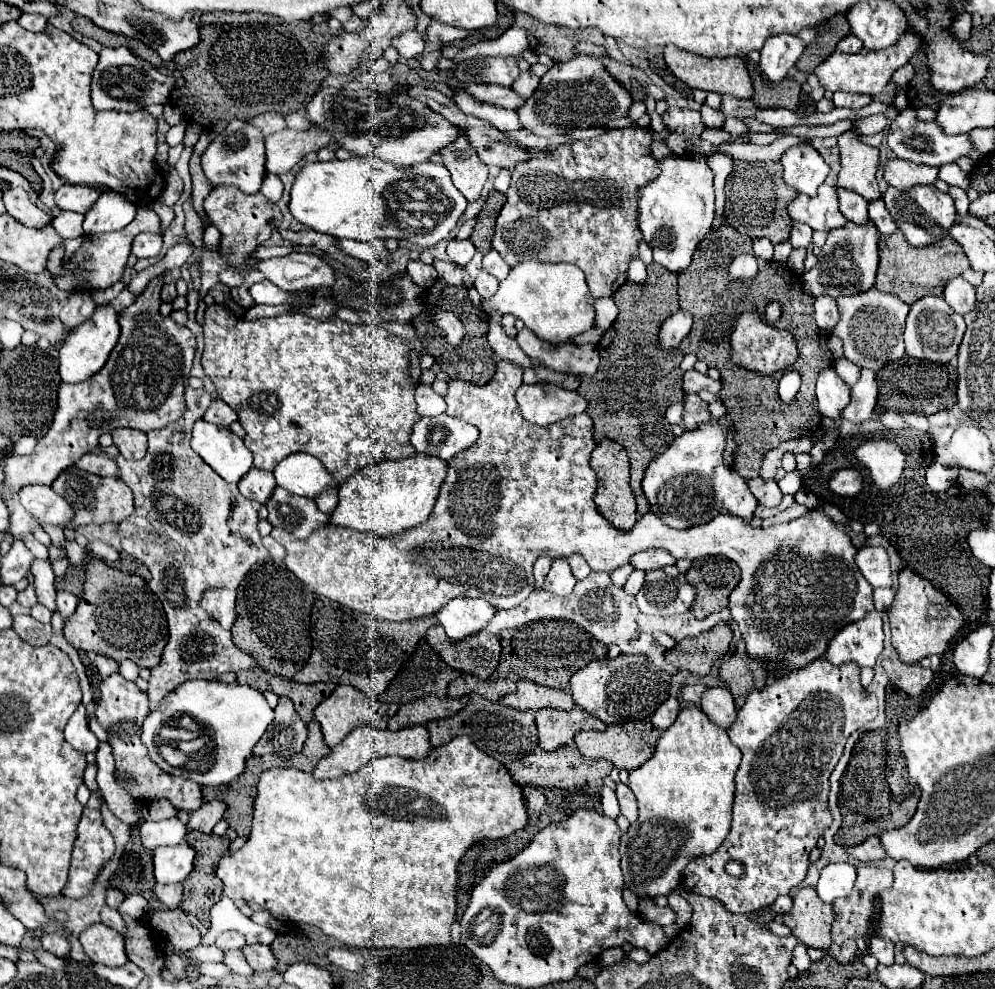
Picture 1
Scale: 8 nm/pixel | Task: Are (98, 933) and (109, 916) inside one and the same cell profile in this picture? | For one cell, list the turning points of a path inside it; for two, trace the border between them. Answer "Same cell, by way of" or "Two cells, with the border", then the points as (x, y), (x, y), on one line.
Two cells, with the border (101, 922), (104, 923), (104, 925), (110, 927), (110, 929), (114, 929), (114, 931), (118, 931), (120, 935), (124, 936)

